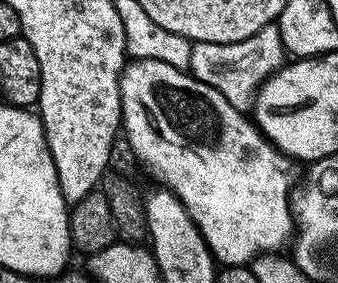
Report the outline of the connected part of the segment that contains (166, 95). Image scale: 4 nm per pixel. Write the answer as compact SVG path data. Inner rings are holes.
M134 58L126 61L125 68L121 72L121 125L124 133L129 133L129 146L133 154L149 166L149 170L158 178L160 185L167 188L183 204L183 208L191 216L191 220L201 229L201 235L209 251L213 253L214 259L222 267L244 266L252 263L254 258L260 258L262 254L271 254L282 249L281 245L288 243L295 234L295 223L293 221L293 207L291 205L291 191L294 189L293 166L294 163L286 158L260 130L257 129L256 121L250 120L242 111L236 110L211 84L203 84L198 78L193 77L188 69L180 70L171 64L163 64L163 60L143 60Z

